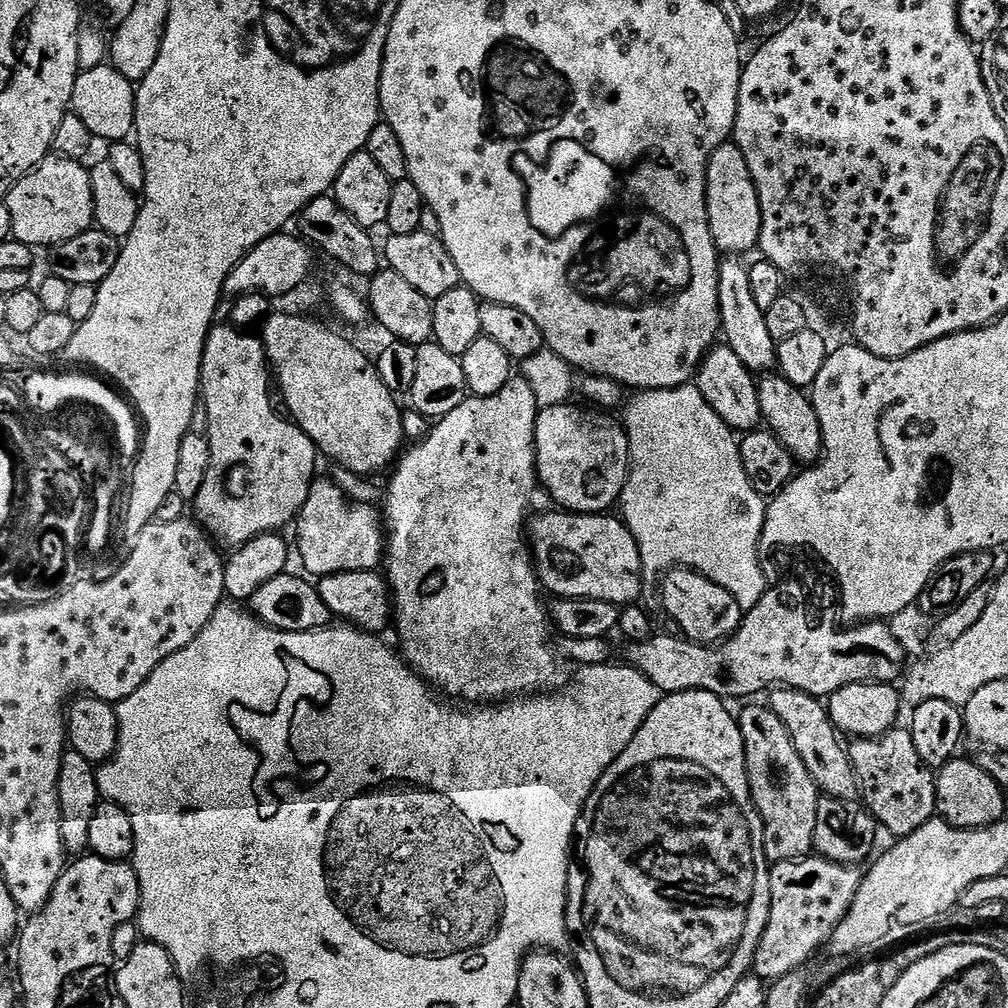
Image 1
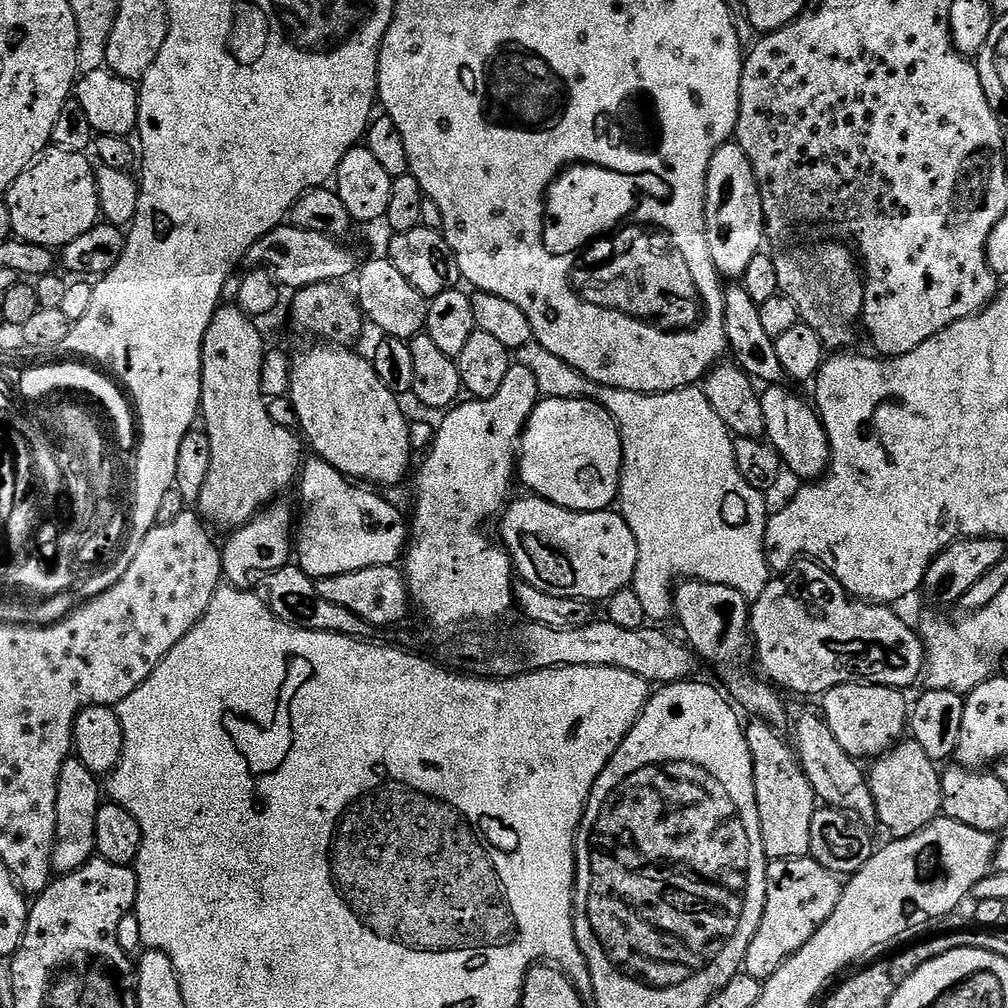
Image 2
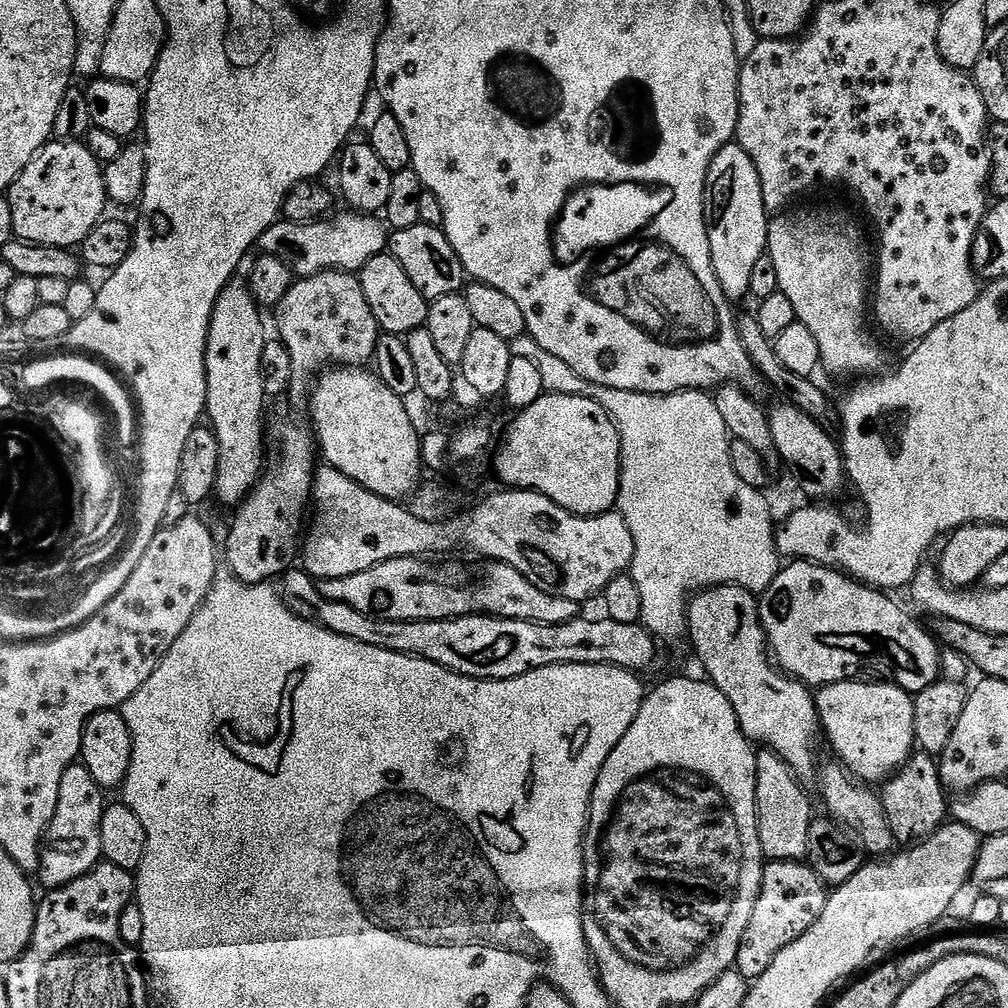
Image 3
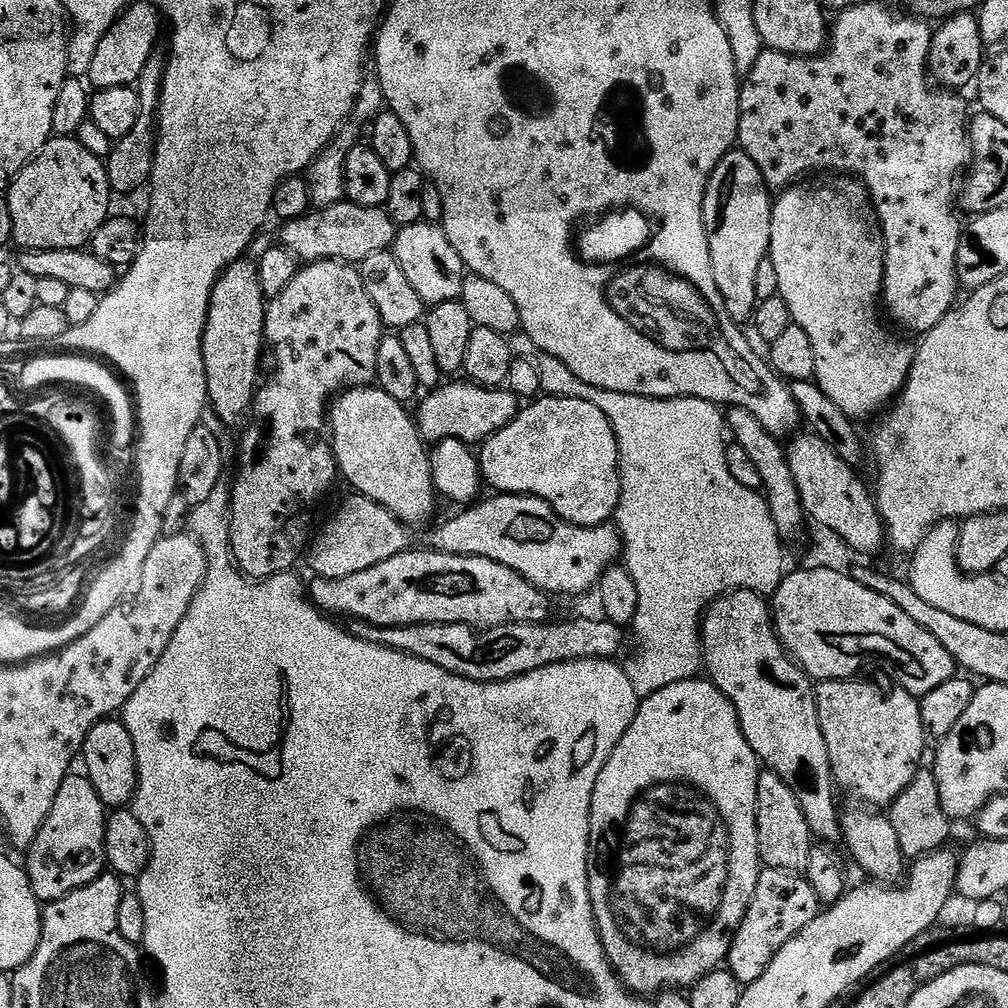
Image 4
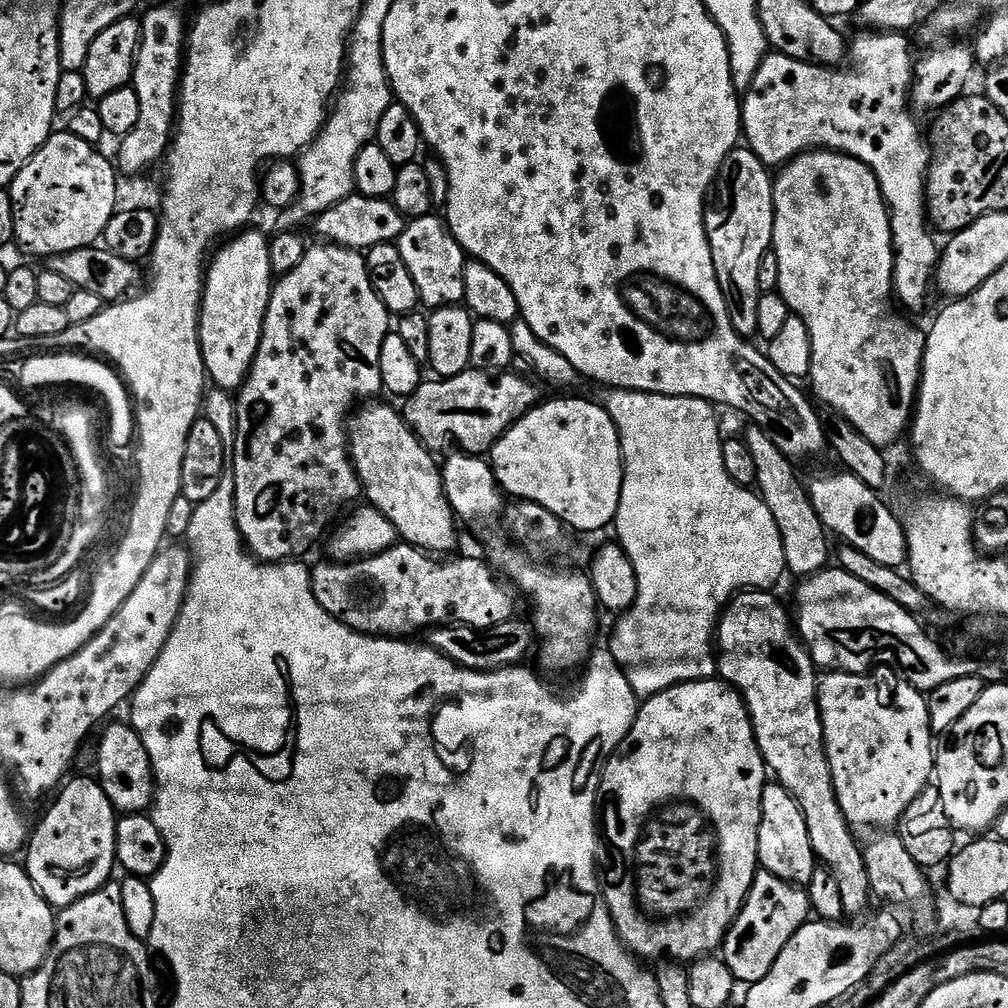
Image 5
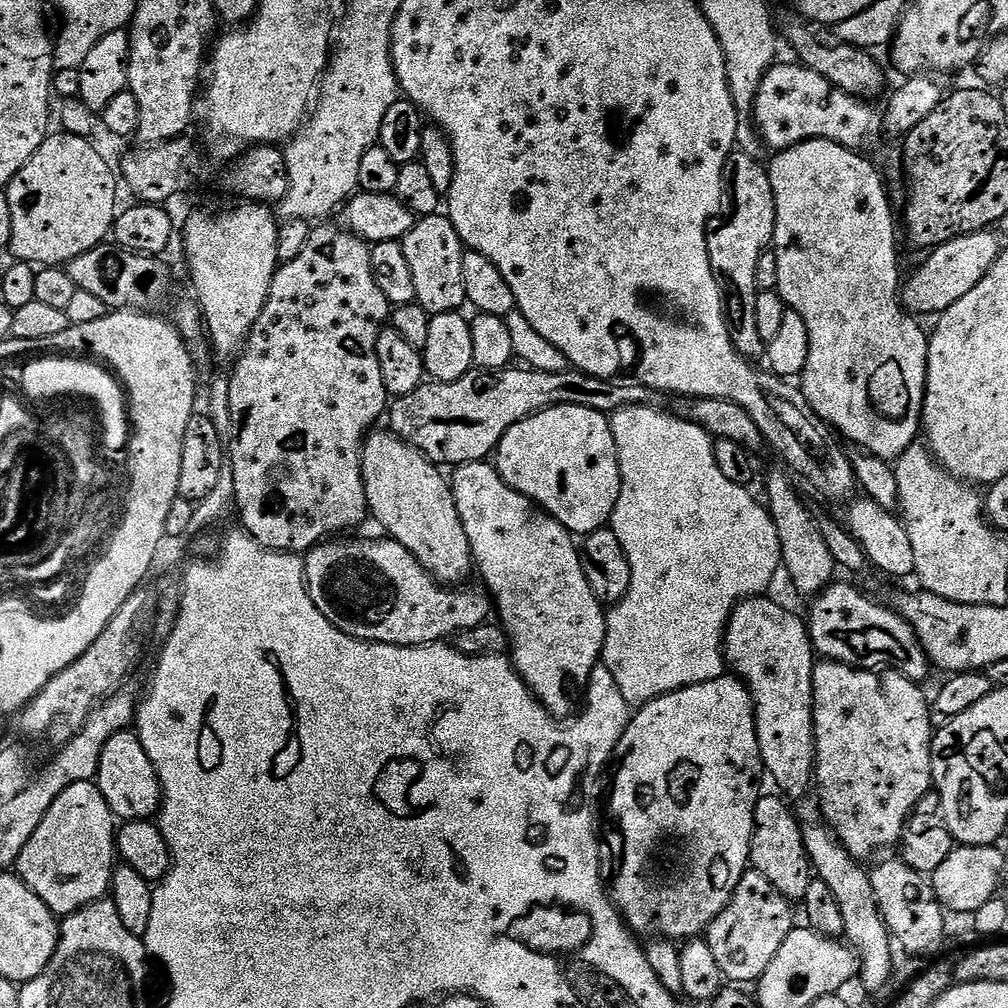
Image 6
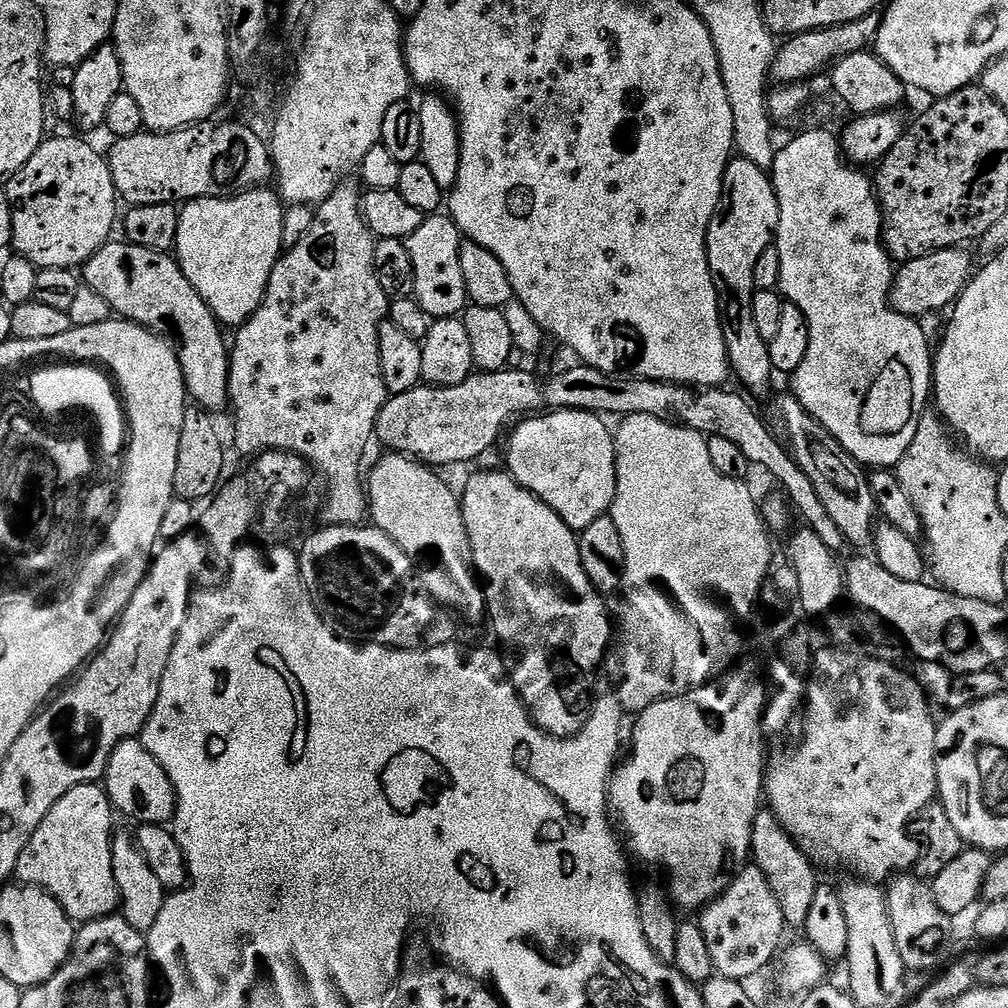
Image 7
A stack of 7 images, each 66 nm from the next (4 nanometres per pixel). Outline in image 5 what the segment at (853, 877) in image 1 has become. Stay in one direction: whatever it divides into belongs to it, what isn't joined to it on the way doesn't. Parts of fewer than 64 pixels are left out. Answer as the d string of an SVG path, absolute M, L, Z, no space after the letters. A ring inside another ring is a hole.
M757 871L744 905L724 936L722 959L730 974L744 986L762 982L762 978L770 974L778 954L782 954L790 938L794 938L798 929L809 920L808 893L803 887L774 878L774 874L769 872Z

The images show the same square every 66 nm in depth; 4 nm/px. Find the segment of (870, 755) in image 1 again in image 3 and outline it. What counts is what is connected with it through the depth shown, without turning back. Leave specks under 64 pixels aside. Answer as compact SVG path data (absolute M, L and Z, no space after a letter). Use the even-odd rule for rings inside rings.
M917 751L882 788L887 822L891 832L896 836L897 843L910 844L924 839L945 823L950 812L950 800L944 795L946 789L943 780L940 779L937 757L929 756L927 752Z

